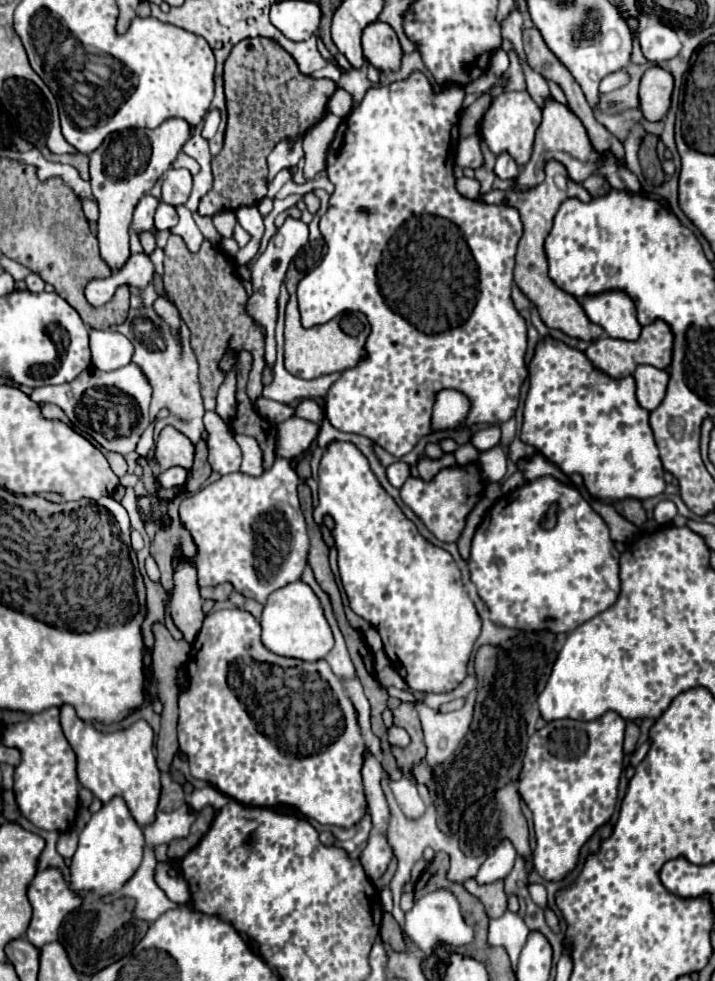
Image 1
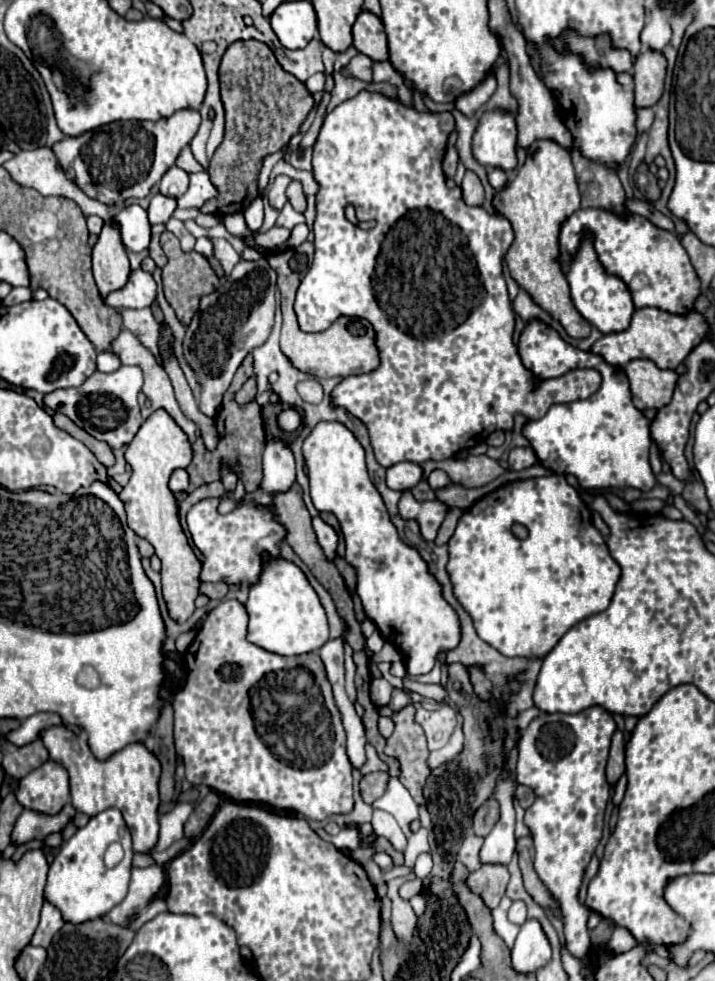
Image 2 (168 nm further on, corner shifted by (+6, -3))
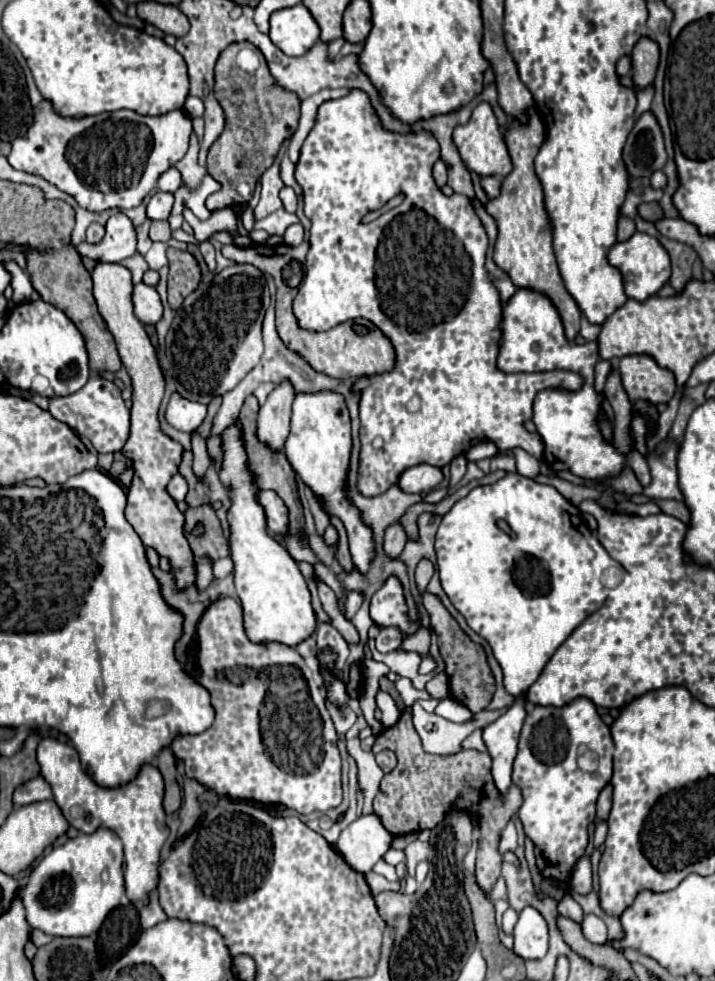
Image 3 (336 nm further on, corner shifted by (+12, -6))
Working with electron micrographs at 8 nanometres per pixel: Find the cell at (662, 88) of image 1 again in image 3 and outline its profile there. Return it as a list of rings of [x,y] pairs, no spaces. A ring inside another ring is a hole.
[[[641,37],[631,53],[633,61],[633,81],[635,89],[645,89],[653,83],[659,65],[659,45],[649,37]]]

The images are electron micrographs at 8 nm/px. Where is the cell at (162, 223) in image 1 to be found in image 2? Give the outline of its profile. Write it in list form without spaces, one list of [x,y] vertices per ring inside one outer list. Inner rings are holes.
[[[155,194],[155,196],[151,198],[149,208],[147,208],[147,212],[149,212],[149,222],[151,222],[151,224],[165,224],[165,222],[171,218],[175,206],[177,206],[177,204],[175,204],[175,198],[167,198],[167,196],[163,196],[163,194]]]

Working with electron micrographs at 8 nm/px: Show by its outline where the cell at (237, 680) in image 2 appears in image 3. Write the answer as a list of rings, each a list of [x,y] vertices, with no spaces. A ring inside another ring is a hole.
[[[221,597],[221,599],[217,599],[215,603],[209,605],[207,613],[199,621],[197,633],[199,633],[199,657],[197,659],[199,659],[199,667],[203,671],[203,675],[197,677],[197,681],[201,685],[205,685],[207,691],[211,693],[211,703],[213,703],[217,715],[215,715],[215,723],[207,731],[203,731],[199,735],[183,735],[183,737],[177,737],[173,741],[173,747],[171,747],[173,755],[185,763],[187,777],[193,777],[201,785],[205,785],[207,789],[213,789],[215,793],[227,795],[231,799],[257,801],[257,803],[263,803],[263,805],[269,805],[269,803],[285,805],[285,807],[295,809],[303,815],[309,815],[313,811],[327,811],[327,809],[337,807],[341,803],[341,757],[339,757],[339,749],[337,749],[337,733],[335,733],[333,721],[327,713],[325,697],[319,691],[319,685],[313,677],[313,671],[303,663],[301,655],[293,647],[283,645],[283,643],[253,643],[253,641],[249,641],[249,637],[245,635],[245,629],[243,629],[243,609],[231,597]]]

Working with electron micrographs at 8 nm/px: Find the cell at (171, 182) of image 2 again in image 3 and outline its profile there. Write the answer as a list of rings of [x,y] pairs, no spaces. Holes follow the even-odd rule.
[[[175,167],[167,169],[167,171],[159,177],[159,183],[157,183],[157,187],[159,187],[161,191],[169,191],[169,193],[175,193],[181,185],[183,185],[181,173],[179,173]]]

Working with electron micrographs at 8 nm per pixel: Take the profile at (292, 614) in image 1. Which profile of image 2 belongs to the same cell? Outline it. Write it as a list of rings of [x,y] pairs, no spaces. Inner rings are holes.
[[[265,556],[265,570],[259,582],[249,588],[249,600],[245,608],[249,612],[247,640],[267,652],[299,656],[317,652],[329,640],[327,616],[315,590],[307,582],[305,574],[285,558],[271,560]]]

